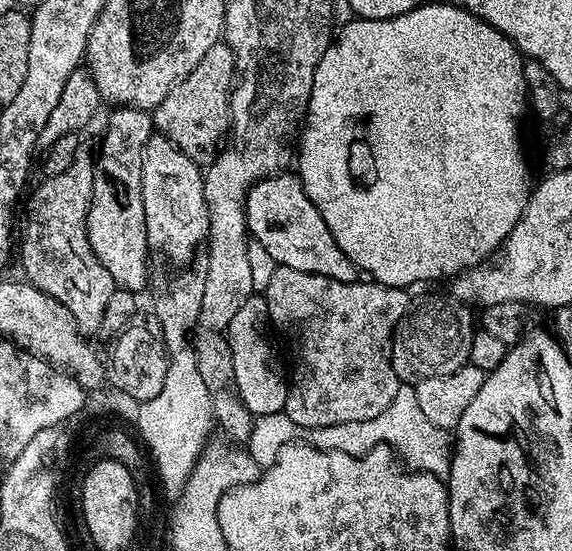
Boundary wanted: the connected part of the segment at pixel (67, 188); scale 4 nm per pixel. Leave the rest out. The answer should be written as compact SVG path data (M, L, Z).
M78 171L46 176L43 184L31 194L26 225L22 228L22 268L29 283L68 306L83 336L94 338L101 333L104 309L116 285L112 274L100 266L88 242L86 219L94 193L94 173Z

